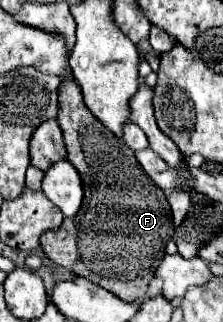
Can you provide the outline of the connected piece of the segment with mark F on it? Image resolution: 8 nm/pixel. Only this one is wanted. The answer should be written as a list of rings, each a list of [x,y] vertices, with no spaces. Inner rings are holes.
[[[65,78],[59,86],[57,122],[63,130],[67,160],[83,178],[85,200],[73,218],[63,220],[61,228],[41,236],[41,248],[55,264],[99,284],[121,300],[143,300],[175,230],[167,196],[145,174],[133,150],[89,112],[73,78]]]

